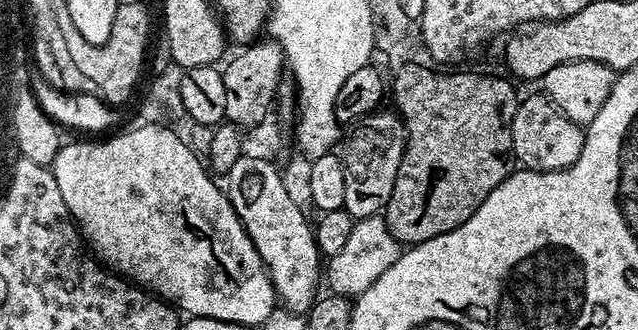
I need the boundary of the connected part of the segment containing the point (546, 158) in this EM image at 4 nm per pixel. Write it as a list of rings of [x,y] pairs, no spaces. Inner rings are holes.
[[[544,93],[529,95],[520,100],[511,121],[512,158],[530,171],[558,171],[575,165],[583,153],[585,132],[582,124],[571,121]]]

